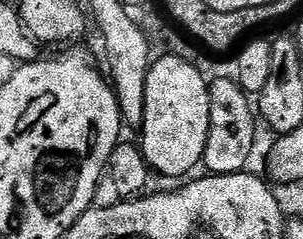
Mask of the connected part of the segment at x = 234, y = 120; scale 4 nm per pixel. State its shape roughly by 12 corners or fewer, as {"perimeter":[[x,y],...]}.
{"perimeter":[[209,81],[204,171],[246,171],[258,124],[250,93]]}

